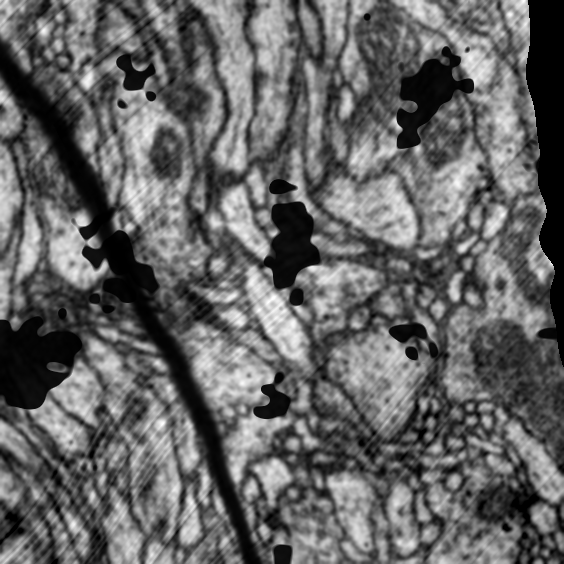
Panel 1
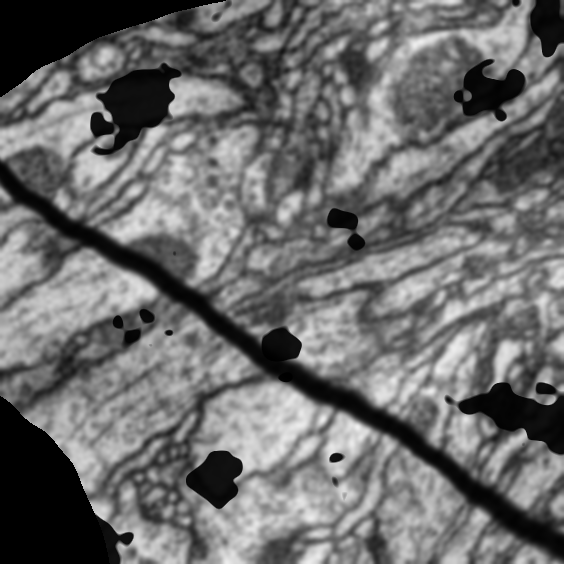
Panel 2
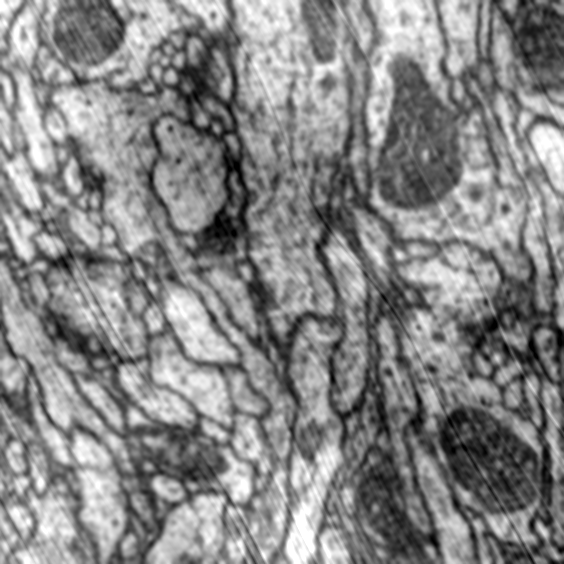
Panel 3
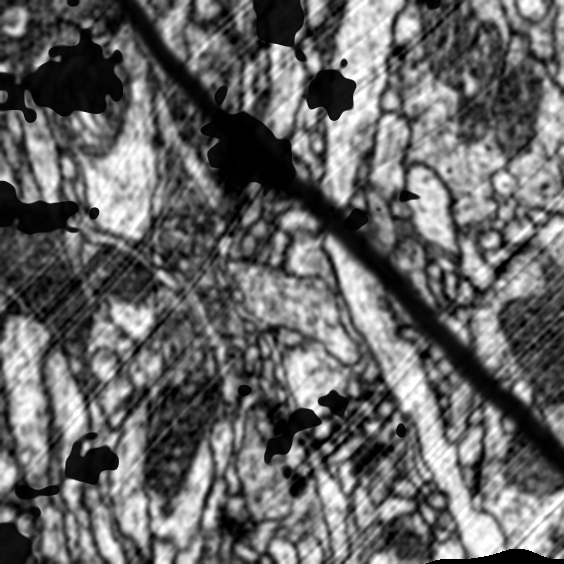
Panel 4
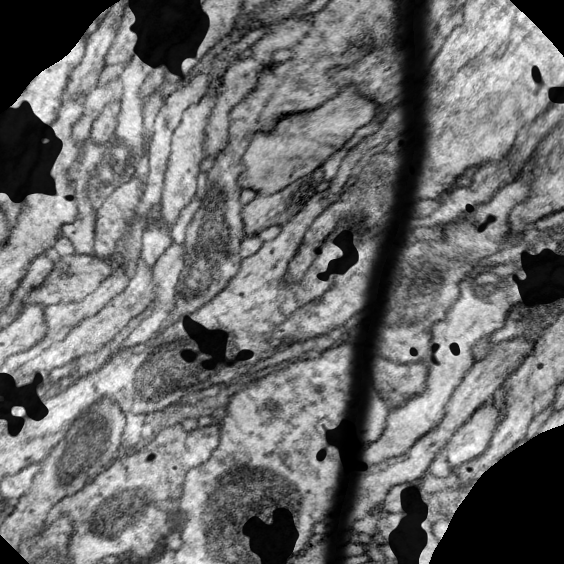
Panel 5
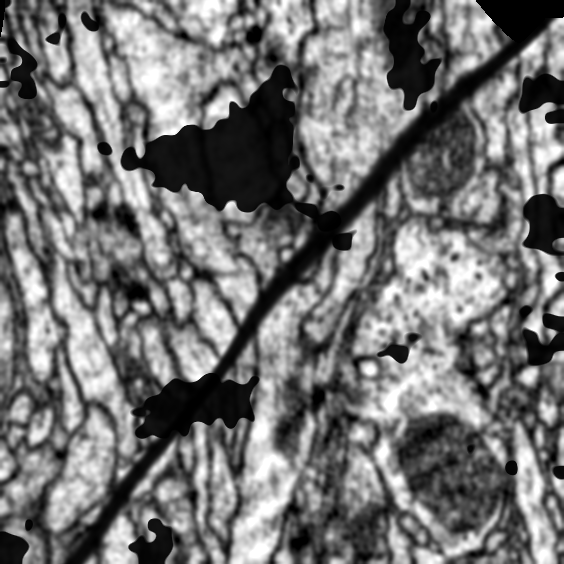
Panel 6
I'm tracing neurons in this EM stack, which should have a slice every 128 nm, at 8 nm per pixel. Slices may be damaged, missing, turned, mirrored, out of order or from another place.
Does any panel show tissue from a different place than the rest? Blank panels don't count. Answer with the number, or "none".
none

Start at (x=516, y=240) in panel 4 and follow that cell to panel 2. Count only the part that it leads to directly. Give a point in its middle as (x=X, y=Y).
(x=94, y=165)

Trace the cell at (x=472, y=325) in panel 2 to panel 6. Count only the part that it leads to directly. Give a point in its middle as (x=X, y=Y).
(x=224, y=486)

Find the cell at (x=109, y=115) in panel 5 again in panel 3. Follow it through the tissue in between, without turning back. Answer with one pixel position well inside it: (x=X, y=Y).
(x=110, y=410)

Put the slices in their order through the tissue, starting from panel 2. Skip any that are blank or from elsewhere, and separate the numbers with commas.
2, 3, 6, 5, 1, 4

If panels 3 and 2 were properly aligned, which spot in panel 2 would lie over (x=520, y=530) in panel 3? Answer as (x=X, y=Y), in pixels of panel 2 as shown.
(x=507, y=40)

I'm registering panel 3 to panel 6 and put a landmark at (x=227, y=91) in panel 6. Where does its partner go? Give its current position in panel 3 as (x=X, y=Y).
(x=164, y=131)

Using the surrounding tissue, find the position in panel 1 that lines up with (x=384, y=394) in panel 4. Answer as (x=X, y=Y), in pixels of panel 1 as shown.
(x=317, y=458)

